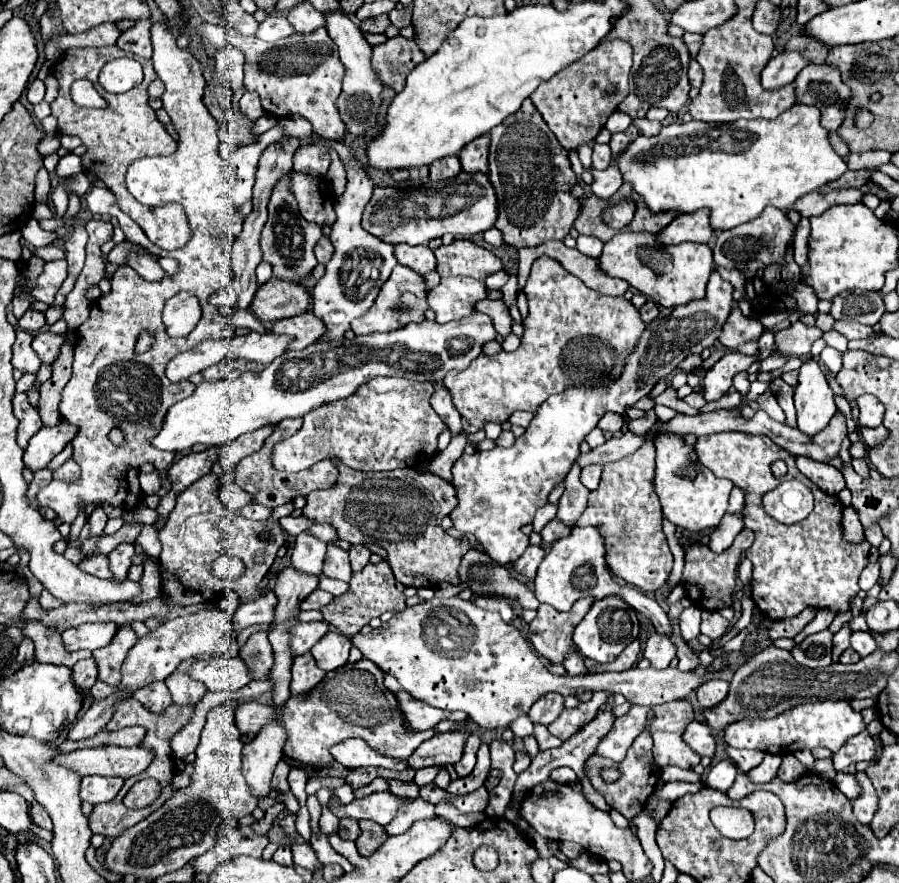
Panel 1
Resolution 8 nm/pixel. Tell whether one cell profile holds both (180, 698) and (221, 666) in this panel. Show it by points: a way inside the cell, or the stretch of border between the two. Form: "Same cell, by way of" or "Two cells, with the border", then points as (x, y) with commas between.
Two cells, with the border (199, 659), (198, 663), (195, 663), (192, 666), (192, 668), (190, 668), (189, 674), (190, 678), (196, 679), (198, 682), (204, 683), (206, 690)

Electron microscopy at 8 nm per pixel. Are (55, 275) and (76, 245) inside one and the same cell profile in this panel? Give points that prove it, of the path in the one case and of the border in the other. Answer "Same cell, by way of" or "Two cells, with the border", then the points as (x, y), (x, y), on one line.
Two cells, with the border (51, 306), (53, 304), (57, 291), (59, 291), (61, 285), (63, 284), (63, 281), (65, 281), (68, 275), (68, 263), (66, 259)

